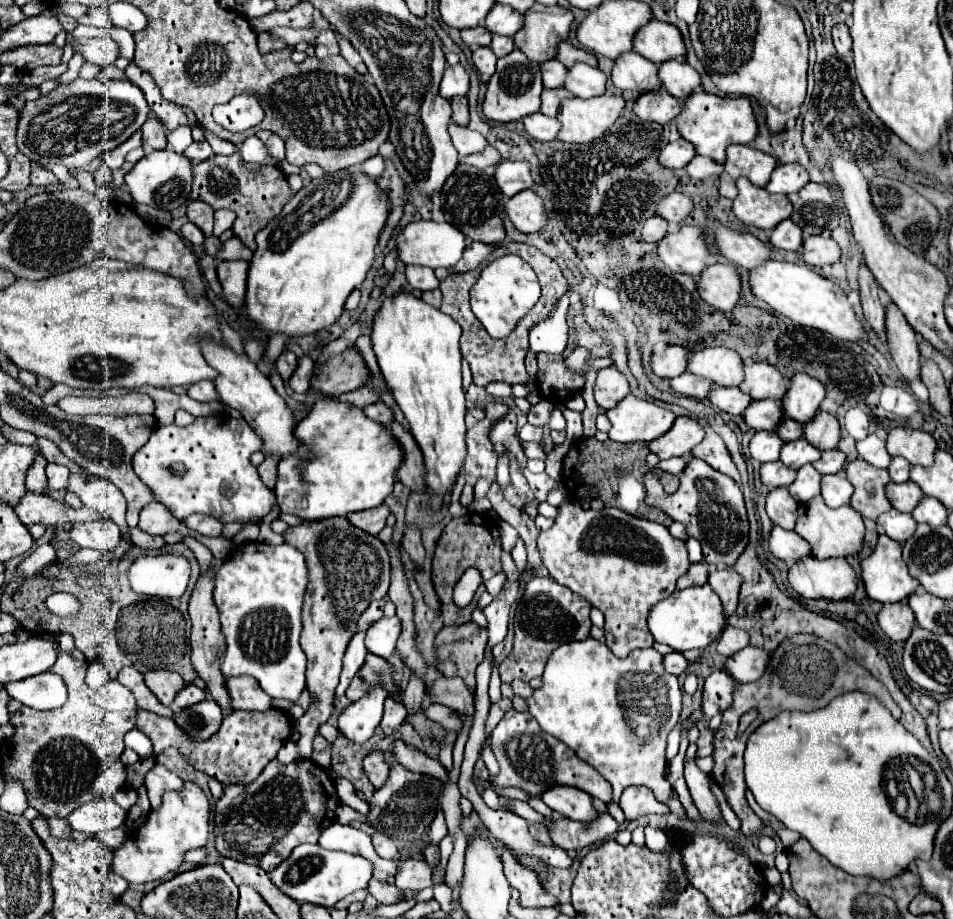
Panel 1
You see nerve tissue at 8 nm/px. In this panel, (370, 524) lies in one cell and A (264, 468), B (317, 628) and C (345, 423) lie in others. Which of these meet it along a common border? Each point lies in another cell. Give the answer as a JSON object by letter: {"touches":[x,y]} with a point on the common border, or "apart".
{"A":"apart","B":{"touches":[360,529]},"C":{"touches":[364,510]}}

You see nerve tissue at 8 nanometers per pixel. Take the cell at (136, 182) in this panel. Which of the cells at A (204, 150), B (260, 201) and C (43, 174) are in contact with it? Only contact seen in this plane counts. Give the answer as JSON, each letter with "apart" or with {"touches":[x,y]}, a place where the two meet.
{"A":{"touches":[187,158]},"B":{"touches":[191,181]},"C":"apart"}

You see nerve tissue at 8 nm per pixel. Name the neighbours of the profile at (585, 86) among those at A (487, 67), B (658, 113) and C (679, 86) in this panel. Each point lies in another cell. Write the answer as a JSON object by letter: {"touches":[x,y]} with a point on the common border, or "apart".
{"A":"apart","B":"apart","C":"apart"}

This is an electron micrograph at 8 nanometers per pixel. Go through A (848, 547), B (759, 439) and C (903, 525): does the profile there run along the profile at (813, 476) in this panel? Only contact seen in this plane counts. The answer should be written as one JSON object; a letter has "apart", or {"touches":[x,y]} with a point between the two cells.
{"A":{"touches":[809,499]},"B":"apart","C":"apart"}

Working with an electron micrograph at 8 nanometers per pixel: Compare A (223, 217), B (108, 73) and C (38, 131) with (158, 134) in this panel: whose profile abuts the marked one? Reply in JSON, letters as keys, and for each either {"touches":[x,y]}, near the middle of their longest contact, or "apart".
{"A":"apart","B":"apart","C":{"touches":[145,121]}}

